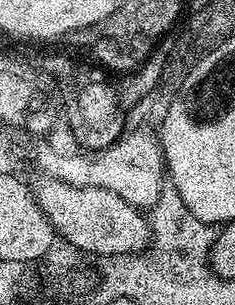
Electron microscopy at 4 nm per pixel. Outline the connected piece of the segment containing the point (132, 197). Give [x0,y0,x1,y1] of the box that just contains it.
[38,130,164,210]

